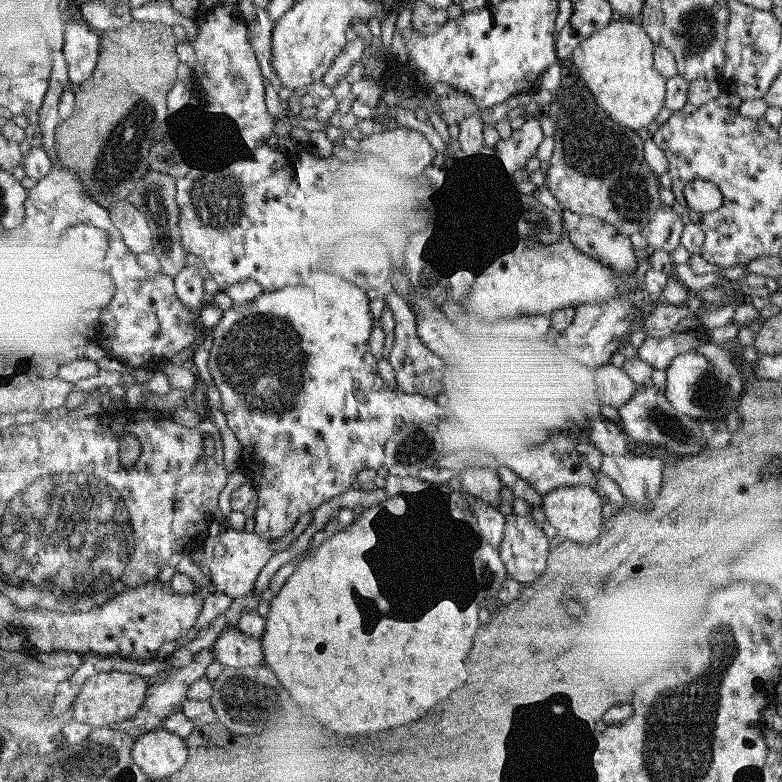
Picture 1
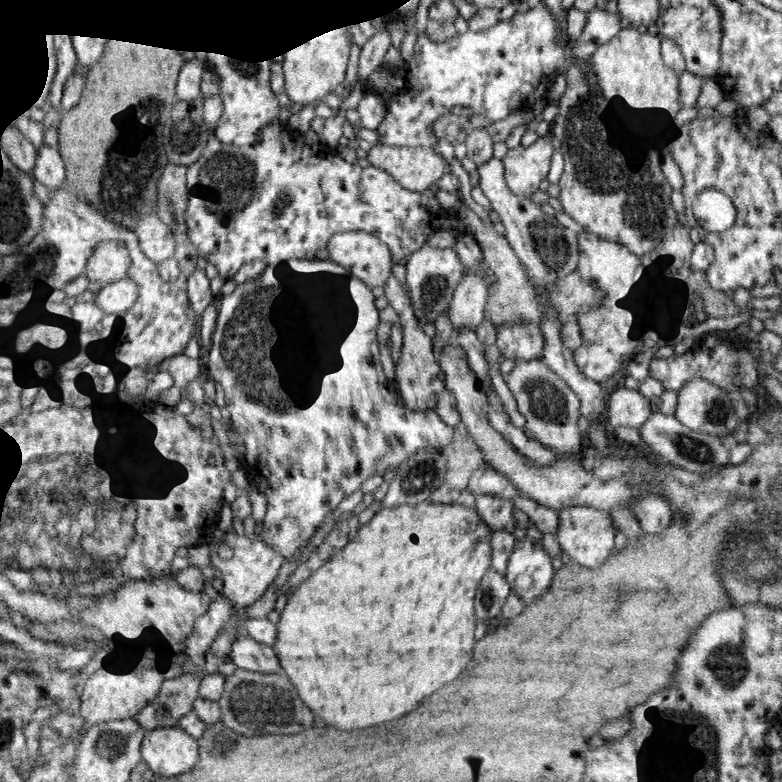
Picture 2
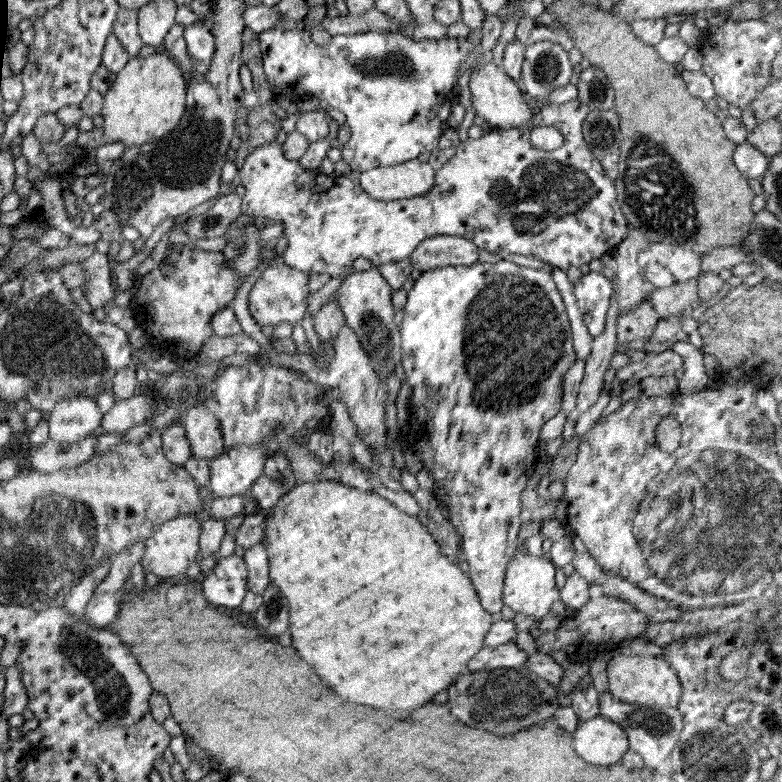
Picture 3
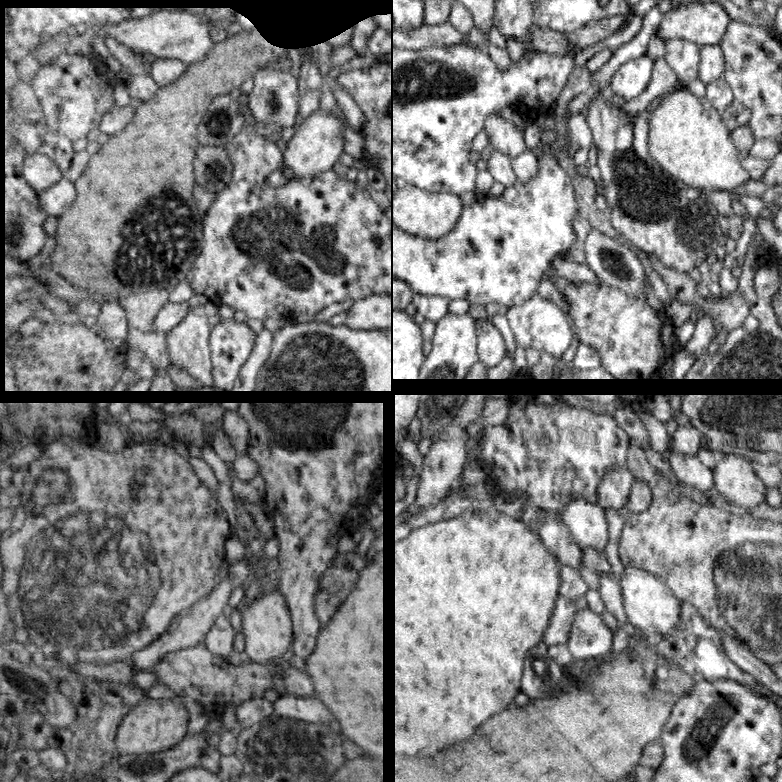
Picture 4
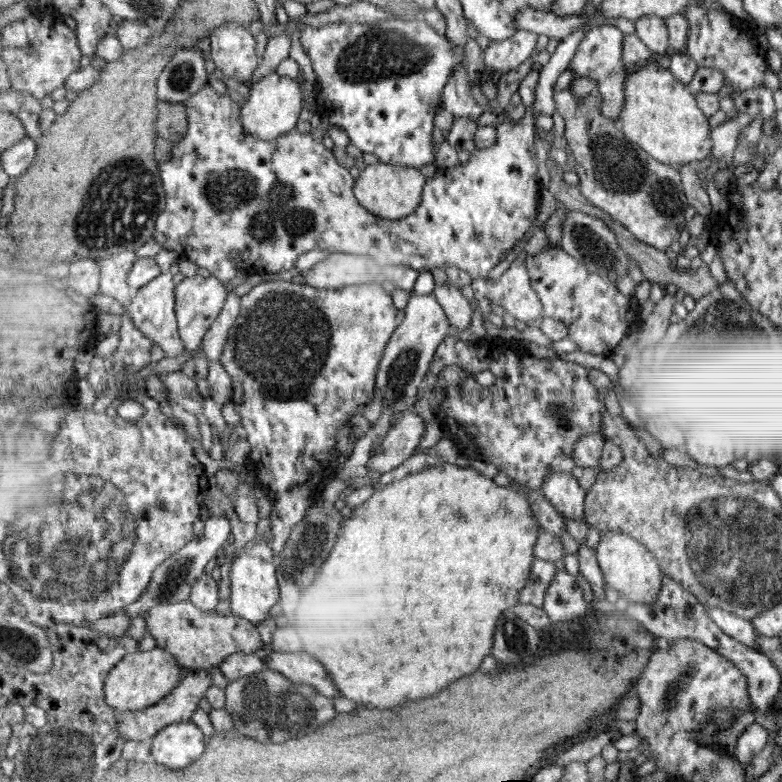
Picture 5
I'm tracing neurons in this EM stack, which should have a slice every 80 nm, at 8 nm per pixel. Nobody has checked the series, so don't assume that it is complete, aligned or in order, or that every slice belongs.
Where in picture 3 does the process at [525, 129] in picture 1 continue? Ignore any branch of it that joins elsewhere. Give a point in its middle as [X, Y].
[503, 195]

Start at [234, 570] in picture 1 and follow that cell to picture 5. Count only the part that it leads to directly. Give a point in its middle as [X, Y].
[255, 588]

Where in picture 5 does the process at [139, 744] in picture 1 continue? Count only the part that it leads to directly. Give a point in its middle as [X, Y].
[177, 746]

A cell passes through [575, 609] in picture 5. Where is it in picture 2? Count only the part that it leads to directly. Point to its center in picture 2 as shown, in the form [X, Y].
[530, 573]

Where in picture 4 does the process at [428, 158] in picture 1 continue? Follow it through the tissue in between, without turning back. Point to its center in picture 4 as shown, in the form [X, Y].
[430, 216]

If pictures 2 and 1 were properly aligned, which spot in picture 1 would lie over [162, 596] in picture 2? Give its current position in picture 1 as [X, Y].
[160, 605]

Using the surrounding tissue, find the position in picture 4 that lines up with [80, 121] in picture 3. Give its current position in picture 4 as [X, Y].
[752, 160]

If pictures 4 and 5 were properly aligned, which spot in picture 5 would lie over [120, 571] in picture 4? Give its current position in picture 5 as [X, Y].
[100, 526]

